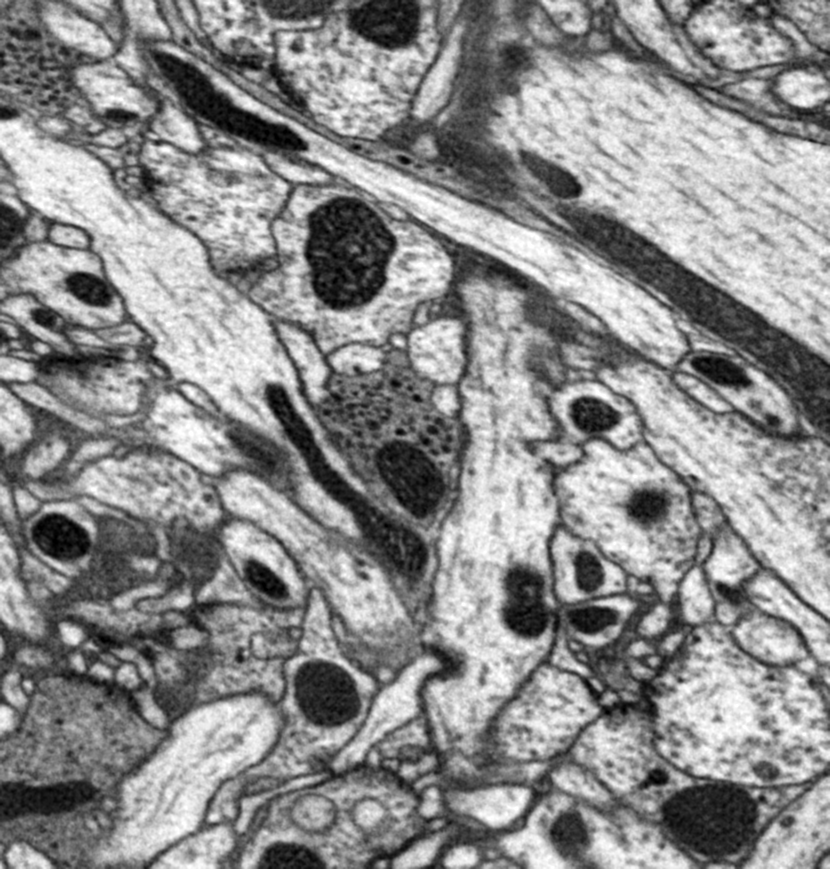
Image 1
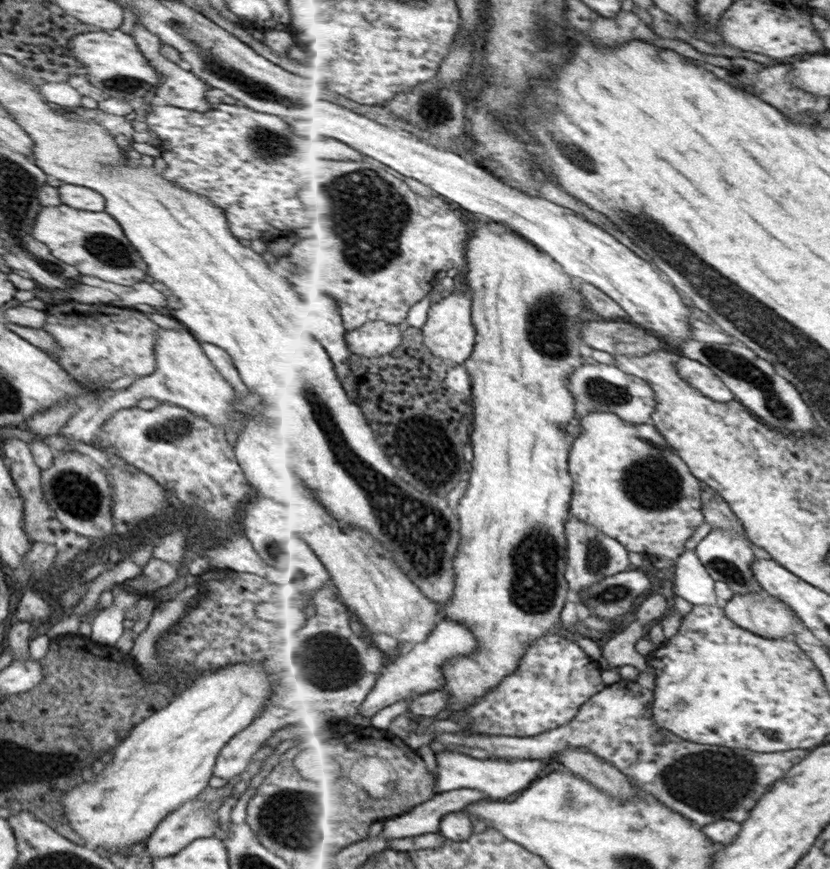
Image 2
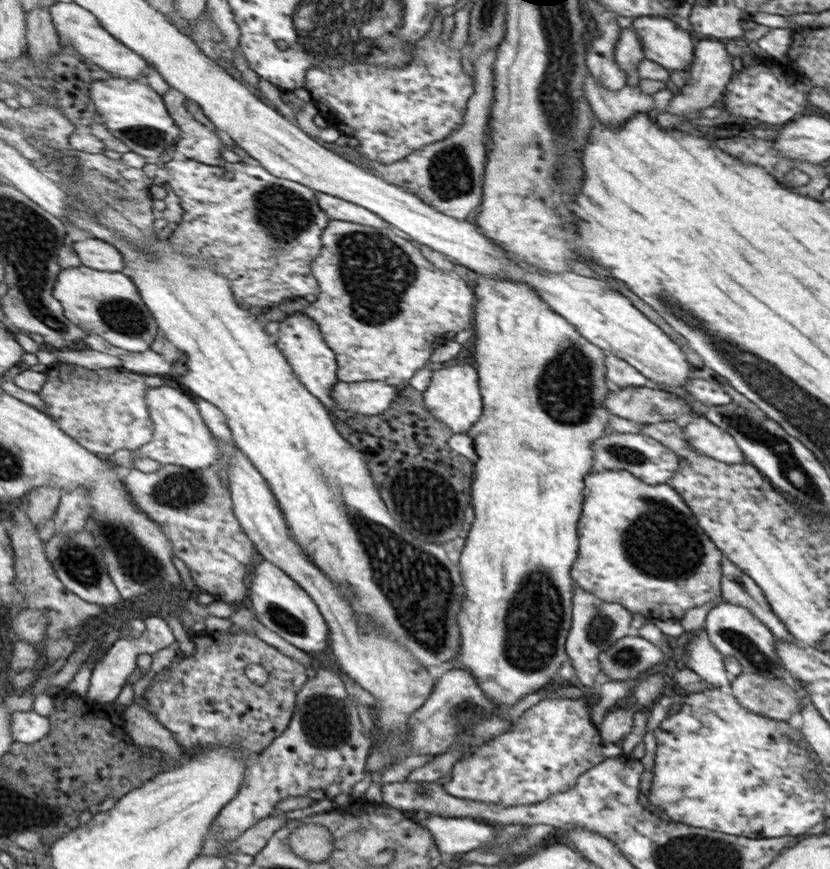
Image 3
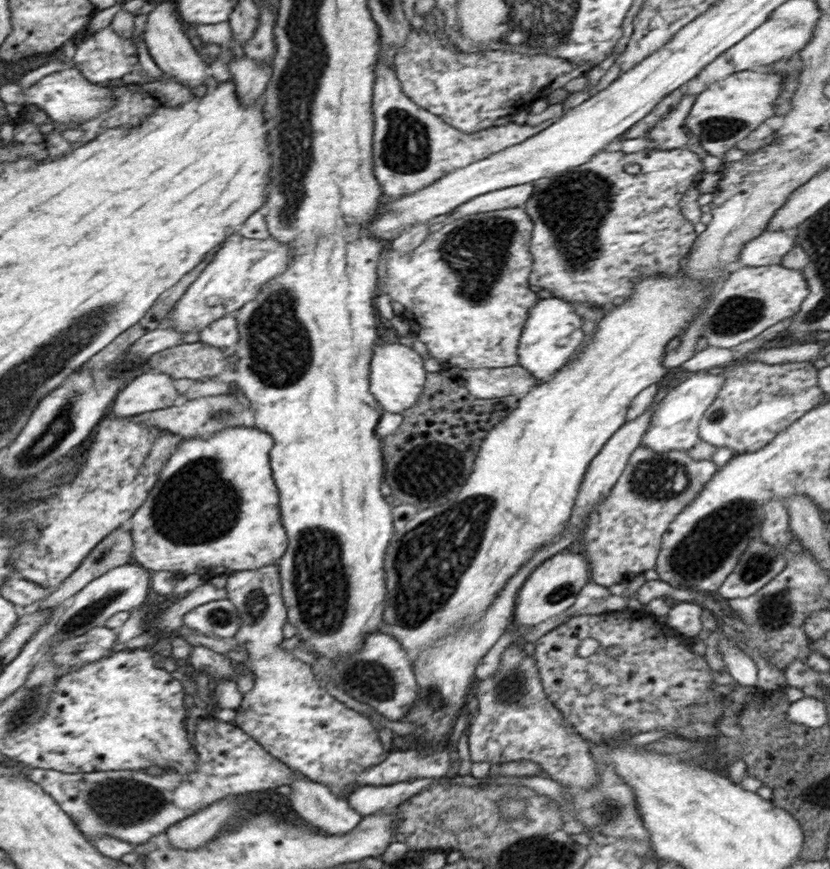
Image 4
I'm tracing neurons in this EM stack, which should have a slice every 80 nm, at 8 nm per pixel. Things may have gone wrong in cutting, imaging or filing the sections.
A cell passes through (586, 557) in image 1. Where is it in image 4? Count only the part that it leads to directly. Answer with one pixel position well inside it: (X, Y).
(296, 722)

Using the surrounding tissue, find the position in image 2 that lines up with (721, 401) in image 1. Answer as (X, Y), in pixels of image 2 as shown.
(729, 389)

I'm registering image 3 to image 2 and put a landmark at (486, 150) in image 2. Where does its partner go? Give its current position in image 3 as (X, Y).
(501, 216)

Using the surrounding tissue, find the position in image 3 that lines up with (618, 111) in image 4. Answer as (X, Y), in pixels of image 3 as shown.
(243, 125)

